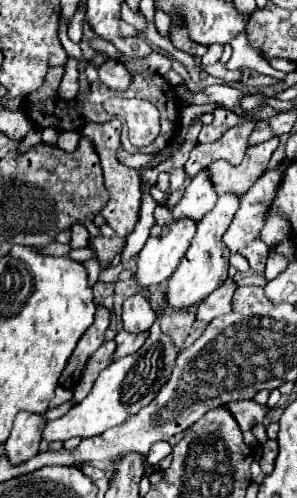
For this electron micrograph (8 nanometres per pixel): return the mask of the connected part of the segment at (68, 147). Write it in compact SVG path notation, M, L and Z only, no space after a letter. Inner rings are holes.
M61 132L57 146L61 150L65 150L65 152L73 152L77 148L79 140L81 140L81 134L79 132Z

